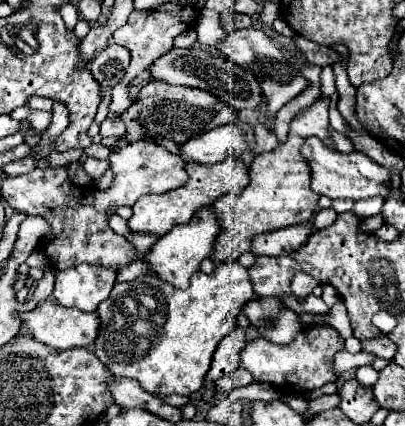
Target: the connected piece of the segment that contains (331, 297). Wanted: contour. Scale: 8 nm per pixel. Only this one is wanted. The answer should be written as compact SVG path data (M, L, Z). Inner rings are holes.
M321 284L321 288L323 288L323 296L321 296L321 298L323 298L323 302L325 302L329 308L341 300L339 292L337 292L331 284Z

